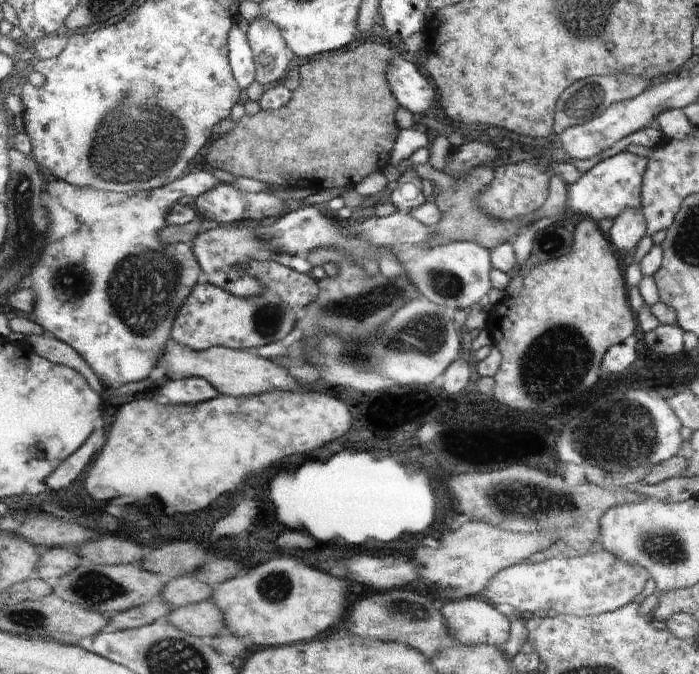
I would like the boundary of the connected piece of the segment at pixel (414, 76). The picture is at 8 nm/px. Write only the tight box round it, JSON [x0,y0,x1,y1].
[387,53,434,114]

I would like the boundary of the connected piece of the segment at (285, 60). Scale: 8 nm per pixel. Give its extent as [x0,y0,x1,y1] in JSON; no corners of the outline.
[246,18,294,88]

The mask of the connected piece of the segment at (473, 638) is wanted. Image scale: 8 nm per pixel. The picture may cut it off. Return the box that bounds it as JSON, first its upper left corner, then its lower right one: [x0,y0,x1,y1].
[438,597,510,647]

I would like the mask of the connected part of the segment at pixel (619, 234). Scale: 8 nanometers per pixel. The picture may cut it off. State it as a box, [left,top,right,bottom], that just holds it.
[609,206,647,257]

